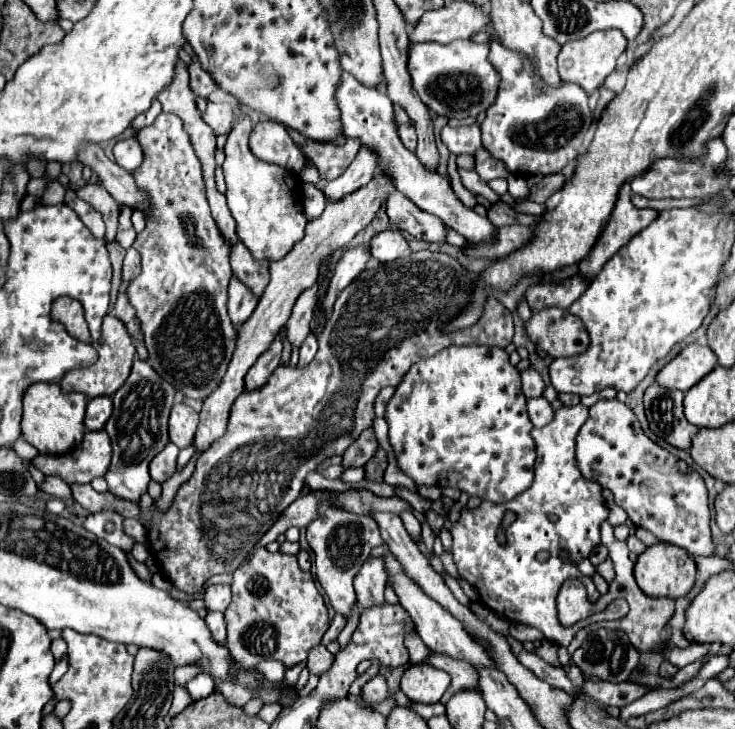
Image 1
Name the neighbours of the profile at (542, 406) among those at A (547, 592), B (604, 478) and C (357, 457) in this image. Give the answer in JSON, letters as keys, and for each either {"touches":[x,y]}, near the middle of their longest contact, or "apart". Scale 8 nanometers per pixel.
{"A":{"touches":[548,423]},"B":"apart","C":"apart"}

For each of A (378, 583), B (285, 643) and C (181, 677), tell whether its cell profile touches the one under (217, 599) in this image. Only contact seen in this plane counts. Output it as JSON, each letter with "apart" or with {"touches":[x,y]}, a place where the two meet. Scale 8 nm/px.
{"A":"apart","B":{"touches":[231,598]},"C":"apart"}

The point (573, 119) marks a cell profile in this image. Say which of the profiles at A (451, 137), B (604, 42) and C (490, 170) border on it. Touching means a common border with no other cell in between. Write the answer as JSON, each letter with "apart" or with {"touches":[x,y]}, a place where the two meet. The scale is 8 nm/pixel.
{"A":{"touches":[480,134]},"B":{"touches":[577,84]},"C":{"touches":[496,158]}}

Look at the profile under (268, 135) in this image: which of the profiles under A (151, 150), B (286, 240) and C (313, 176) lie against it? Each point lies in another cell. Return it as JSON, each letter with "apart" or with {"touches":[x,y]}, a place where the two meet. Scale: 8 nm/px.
{"A":"apart","B":{"touches":[267,161]},"C":{"touches":[303,167]}}

